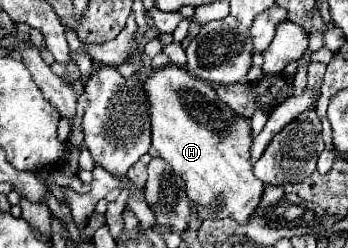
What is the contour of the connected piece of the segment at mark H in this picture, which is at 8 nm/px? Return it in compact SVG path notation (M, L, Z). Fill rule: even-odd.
M179 65L153 69L141 81L151 111L151 145L173 165L187 185L187 195L197 203L201 219L231 217L245 225L259 207L263 183L253 175L249 165L251 127L215 95L215 89L201 79L195 79Z

